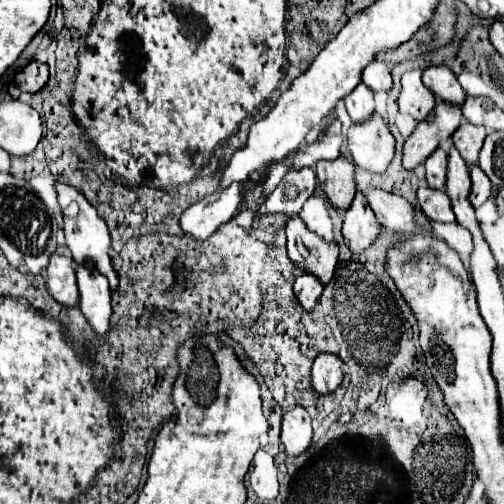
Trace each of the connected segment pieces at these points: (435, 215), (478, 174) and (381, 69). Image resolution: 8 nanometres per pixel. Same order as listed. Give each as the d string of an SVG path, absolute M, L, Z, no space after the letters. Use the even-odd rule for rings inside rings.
M420 188L418 190L418 200L422 212L436 222L454 222L454 212L450 206L450 198L442 190L432 190L432 188Z
M472 164L470 166L470 176L472 176L472 192L470 192L470 202L472 206L480 206L484 204L490 194L492 194L492 184L490 184L490 178L480 170L478 164Z
M380 58L372 60L372 64L368 64L362 72L362 82L368 84L370 90L390 90L392 86L392 78L390 78L390 68L384 66L384 62Z

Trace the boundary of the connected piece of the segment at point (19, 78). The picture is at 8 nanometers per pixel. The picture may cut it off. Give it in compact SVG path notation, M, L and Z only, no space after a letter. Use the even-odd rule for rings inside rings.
M32 60L20 72L16 72L14 82L20 88L20 92L30 92L30 94L38 92L48 82L48 64Z

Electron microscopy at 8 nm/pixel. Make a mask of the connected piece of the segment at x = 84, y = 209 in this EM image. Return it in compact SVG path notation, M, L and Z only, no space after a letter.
M56 184L58 190L58 200L62 206L62 214L64 214L64 234L66 234L66 244L72 252L72 258L76 264L88 264L92 262L92 266L104 274L110 282L110 290L114 292L118 288L118 272L112 266L110 260L110 232L104 220L100 220L96 208L74 188L68 184Z

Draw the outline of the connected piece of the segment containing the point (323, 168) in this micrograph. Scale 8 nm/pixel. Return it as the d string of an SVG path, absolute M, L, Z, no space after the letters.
M344 154L336 160L320 160L316 164L320 188L326 192L328 200L336 208L348 208L352 196L356 194L356 176L354 162Z

